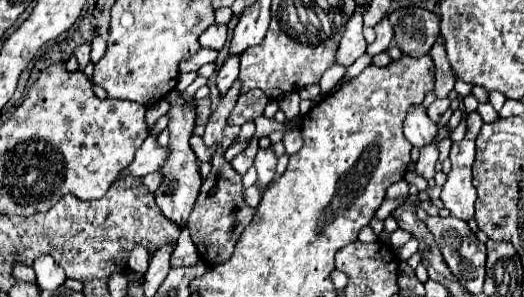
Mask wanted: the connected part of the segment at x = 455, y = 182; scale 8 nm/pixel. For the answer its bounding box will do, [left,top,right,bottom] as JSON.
[440,113,484,221]

